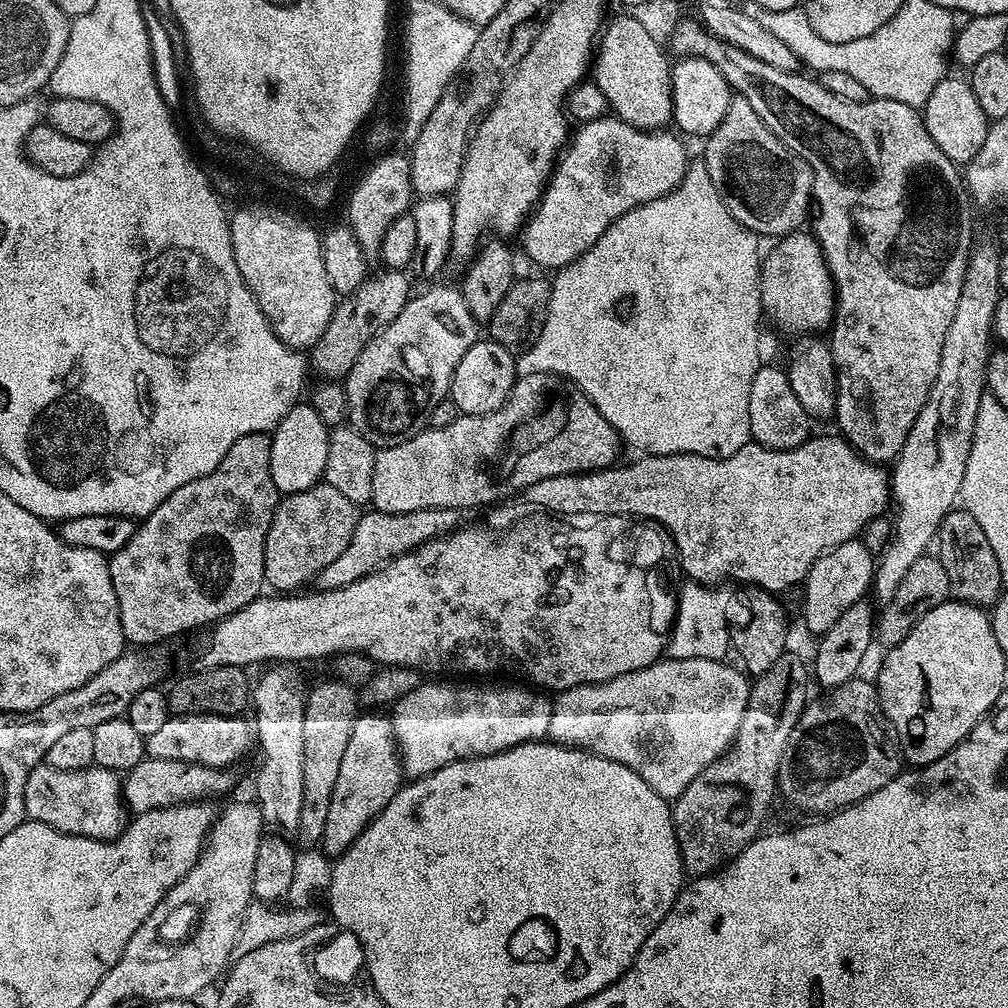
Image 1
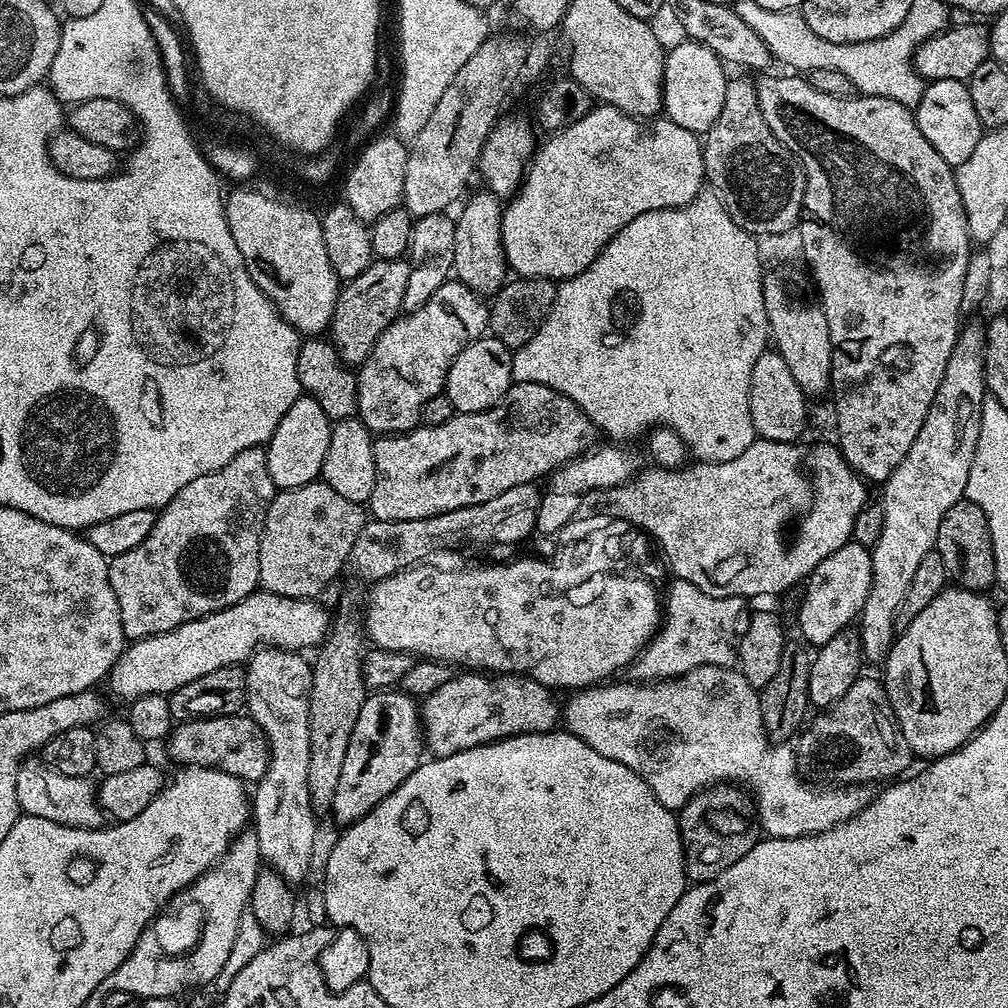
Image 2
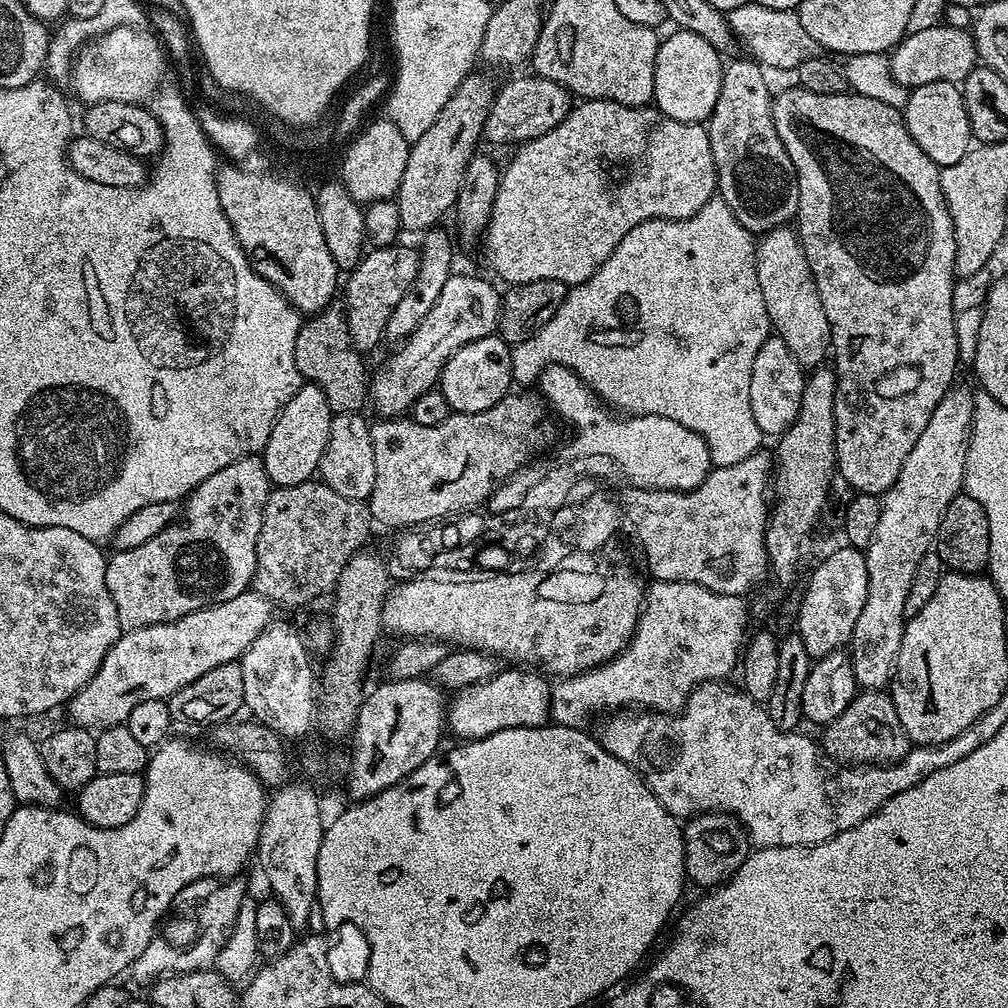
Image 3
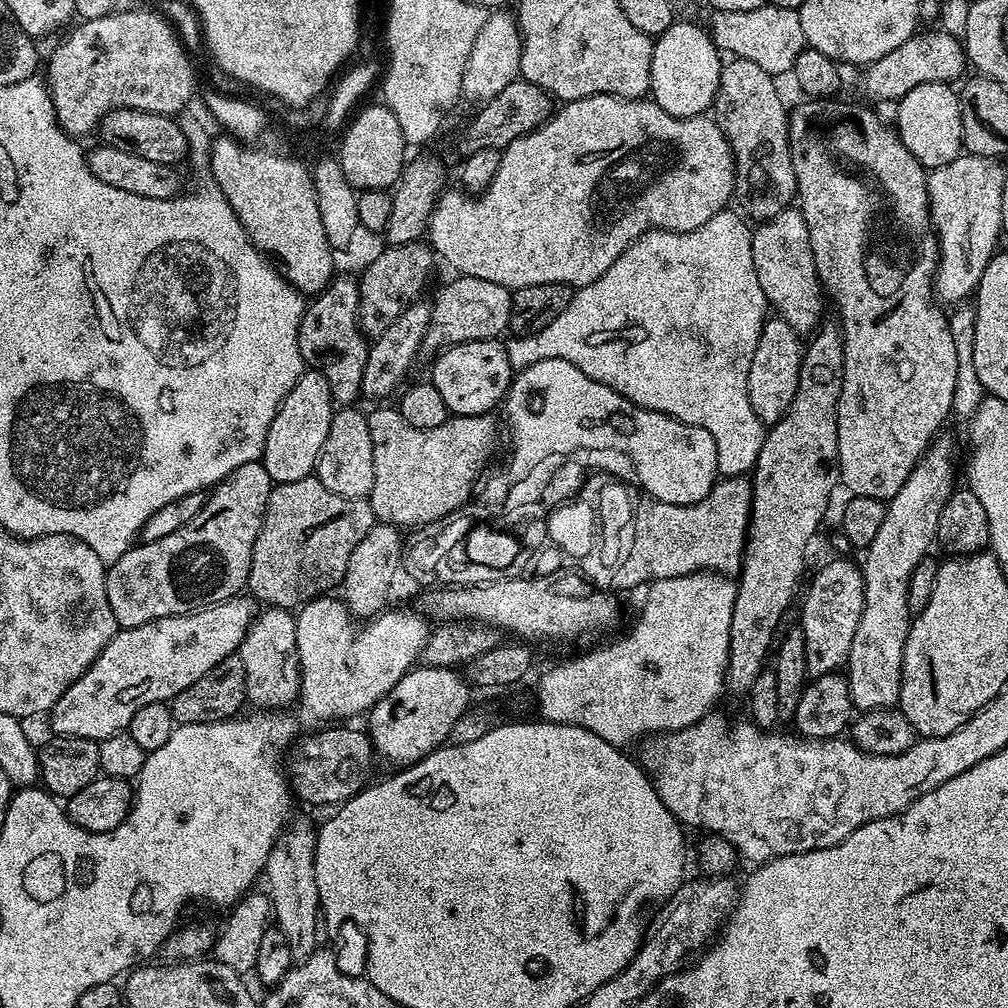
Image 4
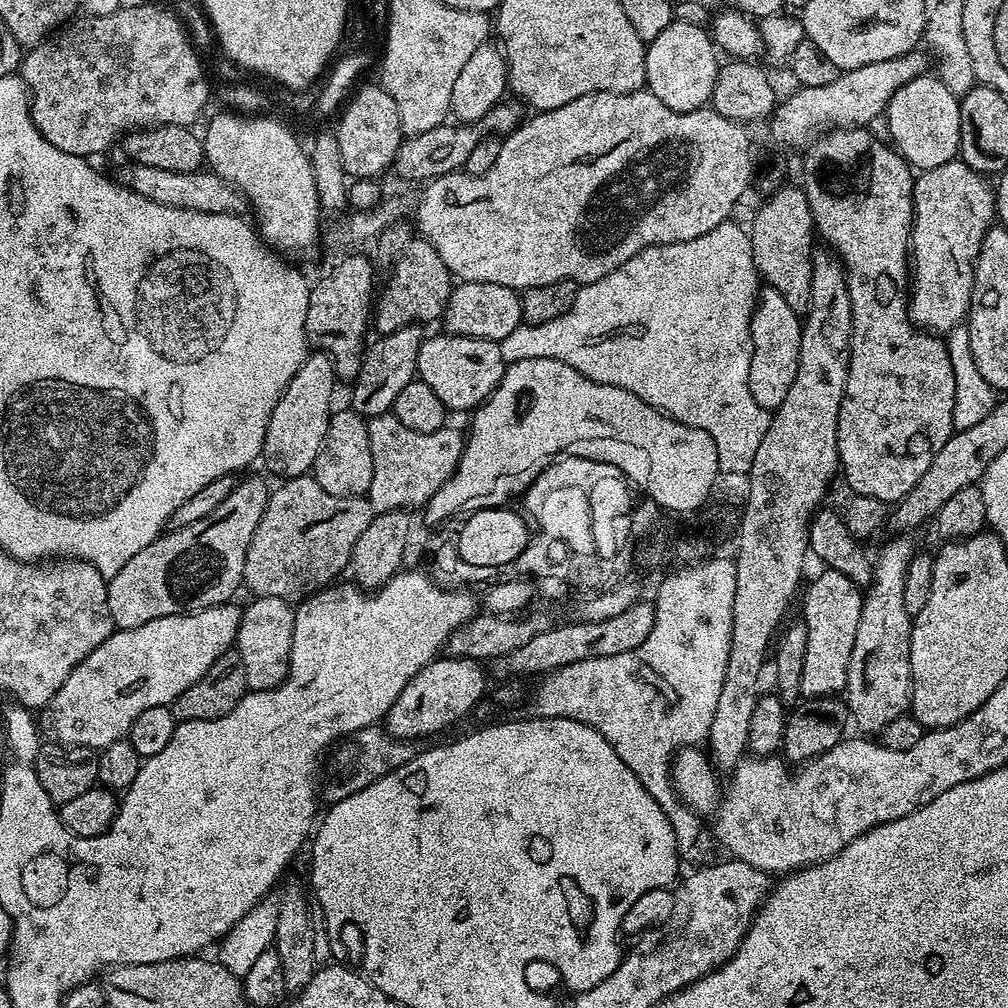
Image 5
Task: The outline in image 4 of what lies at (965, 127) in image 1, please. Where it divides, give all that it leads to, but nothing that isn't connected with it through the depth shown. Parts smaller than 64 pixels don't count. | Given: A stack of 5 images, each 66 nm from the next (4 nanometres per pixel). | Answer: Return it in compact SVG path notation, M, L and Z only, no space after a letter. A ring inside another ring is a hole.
M923 84L914 86L910 94L906 94L895 105L896 121L894 127L900 140L918 158L925 170L938 166L946 166L946 162L954 162L964 148L962 134L962 114L957 89L952 84Z

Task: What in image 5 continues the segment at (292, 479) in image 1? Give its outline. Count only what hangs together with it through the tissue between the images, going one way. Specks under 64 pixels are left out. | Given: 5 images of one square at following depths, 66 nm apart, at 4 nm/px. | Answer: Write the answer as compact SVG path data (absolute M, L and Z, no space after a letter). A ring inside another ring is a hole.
M309 354L298 374L290 378L282 398L278 398L278 406L274 406L274 414L270 414L262 453L262 464L280 476L276 478L311 473L314 458L318 458L318 446L322 446L322 438L326 438L326 426L334 411L332 391L336 384L338 377L332 368L332 360L323 354Z

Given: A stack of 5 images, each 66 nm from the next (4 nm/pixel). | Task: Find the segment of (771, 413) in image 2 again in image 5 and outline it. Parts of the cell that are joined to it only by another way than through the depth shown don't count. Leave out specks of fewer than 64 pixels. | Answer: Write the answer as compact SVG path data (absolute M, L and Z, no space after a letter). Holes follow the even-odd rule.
M765 287L759 293L756 309L752 312L752 357L750 358L750 394L754 394L754 402L758 406L774 410L782 406L782 398L790 394L790 386L794 386L794 374L798 374L798 354L802 342L801 317L790 306L786 306L786 298L778 294L778 290Z

